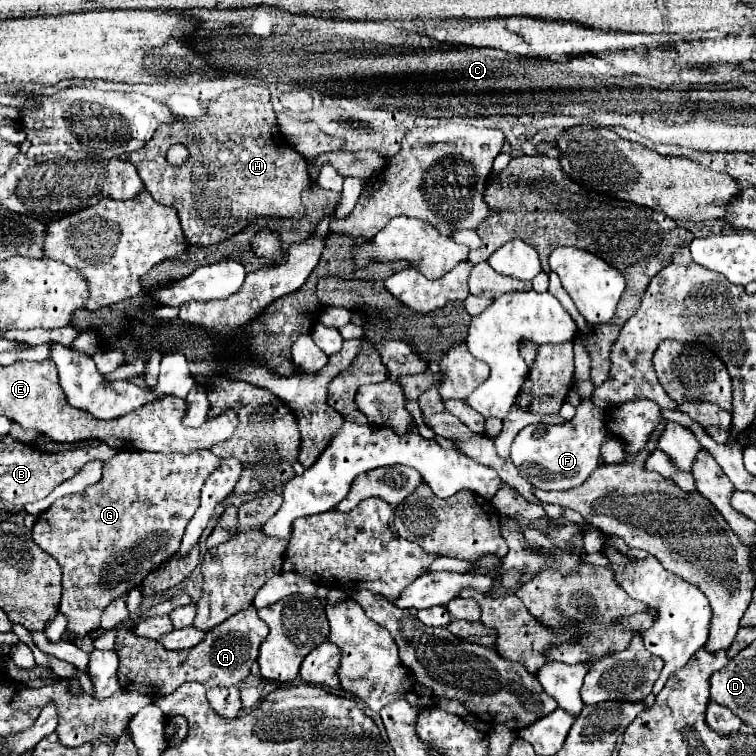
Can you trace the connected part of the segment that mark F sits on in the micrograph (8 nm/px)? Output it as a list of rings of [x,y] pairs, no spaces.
[[[581,335],[573,337],[575,347],[575,389],[583,399],[577,407],[577,415],[563,425],[527,425],[519,431],[511,445],[511,461],[519,469],[519,475],[527,479],[533,487],[547,489],[547,491],[561,491],[573,489],[587,481],[593,469],[599,465],[599,451],[601,443],[607,437],[605,427],[605,411],[595,407],[591,401],[591,393],[595,385],[589,379],[589,353],[581,341]]]

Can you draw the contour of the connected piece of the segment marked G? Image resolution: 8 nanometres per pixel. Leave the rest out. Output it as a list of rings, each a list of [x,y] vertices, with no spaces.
[[[119,451],[115,457],[103,463],[103,479],[99,483],[87,487],[83,493],[61,497],[37,517],[33,541],[45,553],[51,553],[63,571],[63,597],[59,603],[59,613],[67,619],[65,633],[69,633],[73,639],[81,639],[95,631],[99,627],[101,613],[111,601],[141,585],[155,567],[179,551],[183,531],[199,507],[199,489],[211,471],[219,467],[219,461],[221,459],[211,451],[189,455]]]

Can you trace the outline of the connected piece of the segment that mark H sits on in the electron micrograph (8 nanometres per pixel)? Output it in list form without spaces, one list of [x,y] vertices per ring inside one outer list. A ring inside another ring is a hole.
[[[249,77],[239,89],[221,93],[217,99],[207,101],[205,107],[209,113],[201,121],[189,119],[189,123],[179,121],[175,125],[159,125],[157,131],[163,131],[163,135],[155,133],[143,149],[129,153],[129,161],[137,167],[145,189],[155,197],[155,201],[161,203],[161,199],[173,199],[175,209],[179,209],[179,219],[187,241],[191,245],[215,245],[263,217],[303,217],[305,209],[301,205],[301,191],[311,183],[307,161],[289,143],[283,143],[285,137],[279,131],[265,79]],[[173,143],[183,143],[191,151],[191,159],[181,167],[175,167],[165,159],[165,153]]]

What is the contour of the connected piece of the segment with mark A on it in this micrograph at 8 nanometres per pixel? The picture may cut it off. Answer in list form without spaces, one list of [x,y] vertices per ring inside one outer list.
[[[251,605],[225,619],[207,631],[203,641],[189,651],[169,651],[157,641],[135,637],[129,629],[119,629],[115,637],[115,651],[119,655],[119,681],[123,689],[135,689],[147,693],[151,699],[173,693],[185,681],[197,681],[211,687],[233,687],[247,679],[251,665],[259,657],[259,647],[267,637],[269,627],[257,617],[257,609]]]

